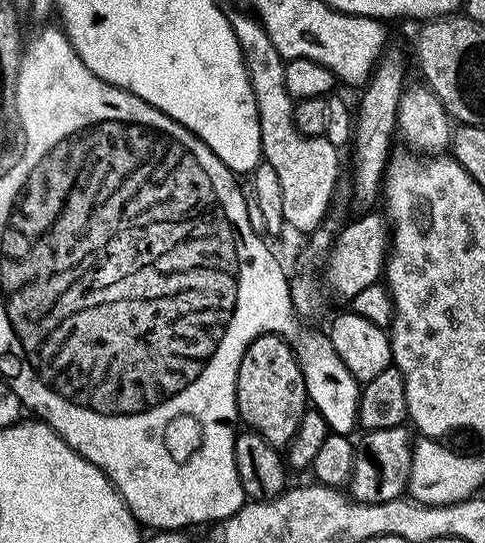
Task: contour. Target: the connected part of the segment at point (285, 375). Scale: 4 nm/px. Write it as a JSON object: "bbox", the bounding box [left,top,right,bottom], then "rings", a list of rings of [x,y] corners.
{"bbox":[235,334,309,448],"rings":[[[262,334],[245,348],[245,356],[241,356],[241,364],[237,368],[237,384],[235,385],[235,408],[242,425],[248,430],[256,430],[269,444],[276,448],[286,448],[293,440],[297,428],[301,424],[303,414],[309,409],[305,380],[301,376],[299,362],[295,359],[295,347],[276,334]]]}

